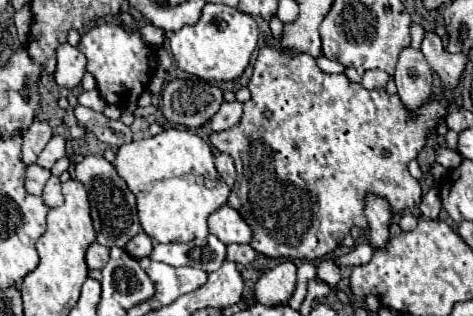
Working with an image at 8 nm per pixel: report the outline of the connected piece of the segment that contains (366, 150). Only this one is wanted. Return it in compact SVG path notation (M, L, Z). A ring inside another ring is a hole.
M263 47L259 51L259 57L253 65L253 77L249 81L249 91L251 91L251 99L243 105L243 119L225 131L213 133L211 135L211 143L231 155L235 159L237 165L237 183L233 185L233 199L237 199L237 211L241 213L241 217L247 221L247 225L253 231L253 239L251 239L251 247L257 253L263 253L267 257L291 257L291 259L309 259L315 261L331 251L335 251L343 239L349 235L351 227L367 227L367 219L363 215L363 199L373 193L373 195L383 195L383 199L387 199L387 203L391 203L391 211L395 211L395 215L413 209L419 201L421 201L421 185L417 179L413 179L407 171L407 163L411 159L417 157L417 153L425 147L427 137L431 133L431 129L435 129L439 123L445 121L445 117L451 111L449 101L443 97L443 91L439 91L437 95L433 95L431 99L427 99L427 103L423 103L423 107L419 107L419 119L415 119L415 123L407 123L407 111L403 111L403 103L399 103L399 95L389 95L385 89L379 91L369 91L365 87L361 87L361 83L353 83L347 79L345 73L341 75L327 75L325 71L321 71L315 63L315 57L307 55L307 53L299 53L295 49L287 49L287 47Z

